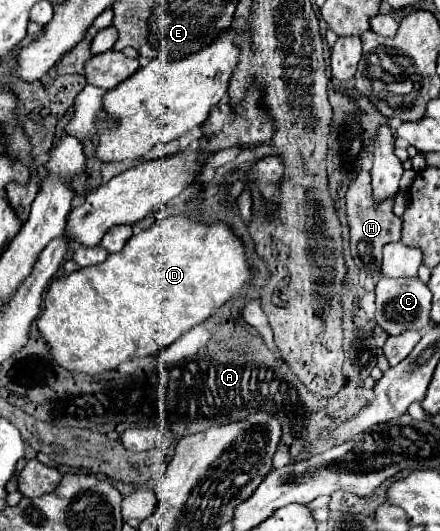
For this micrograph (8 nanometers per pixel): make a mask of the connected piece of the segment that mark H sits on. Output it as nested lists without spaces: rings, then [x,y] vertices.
[[[361,169],[347,189],[345,203],[347,203],[347,221],[351,227],[351,241],[349,241],[351,255],[361,273],[377,275],[381,271],[381,249],[391,241],[399,241],[401,237],[401,219],[393,213],[395,197],[377,201],[371,189],[371,175]]]

